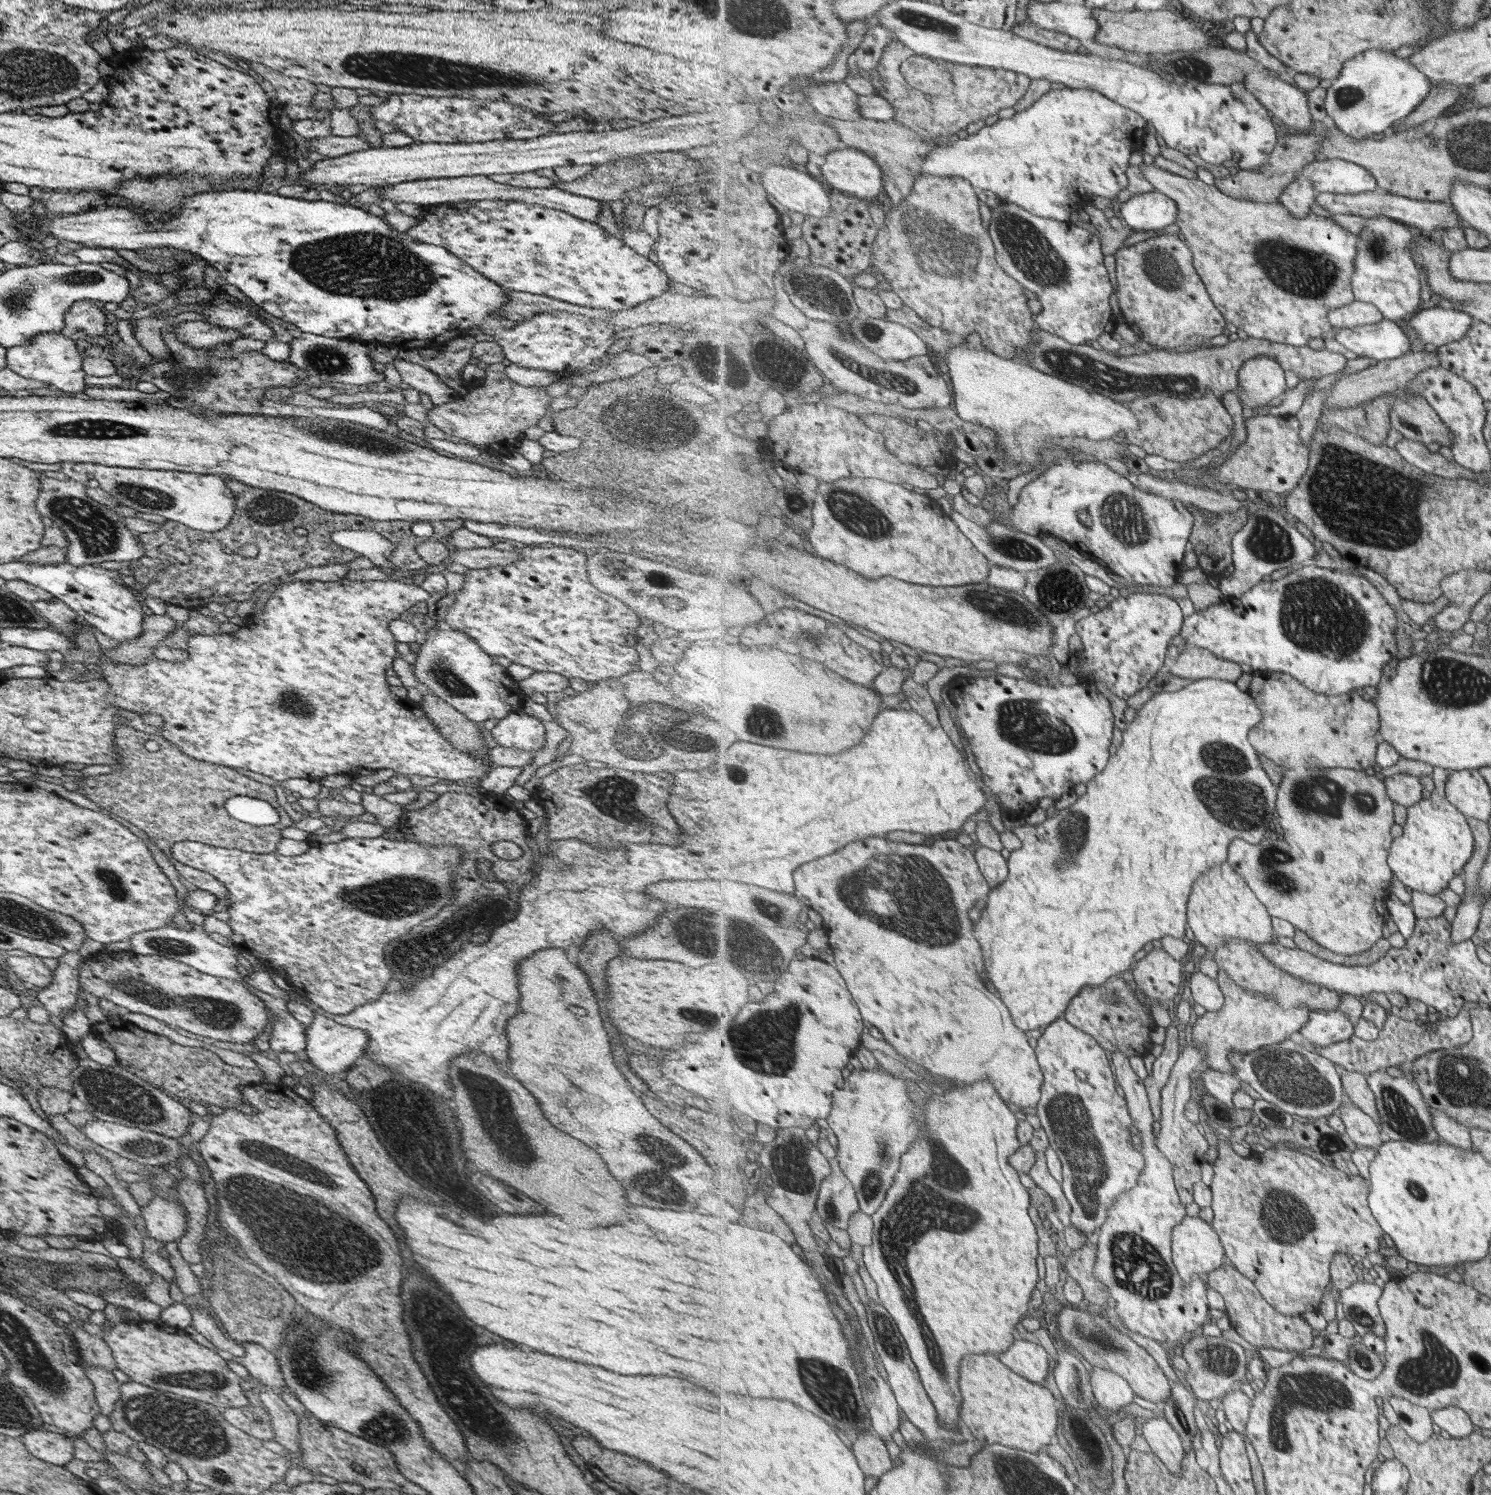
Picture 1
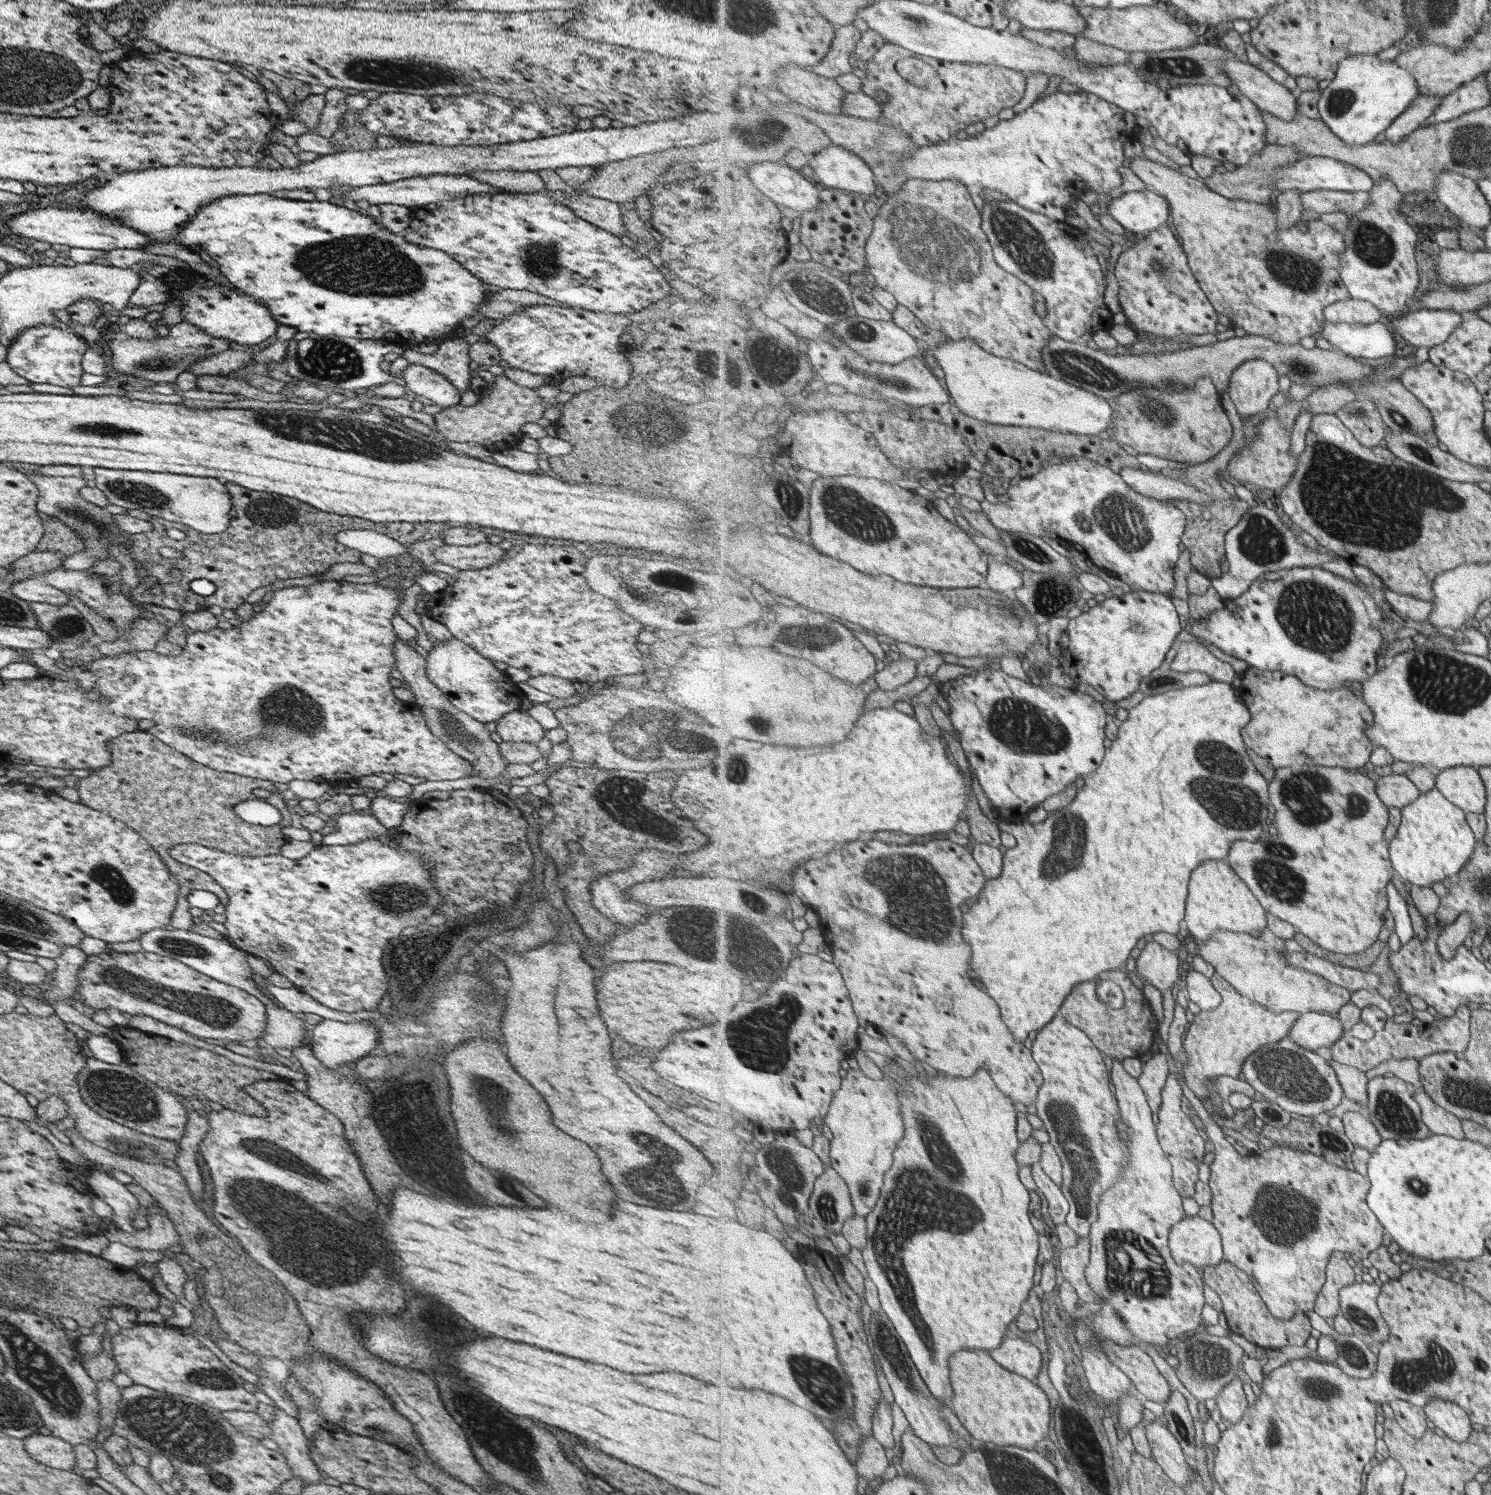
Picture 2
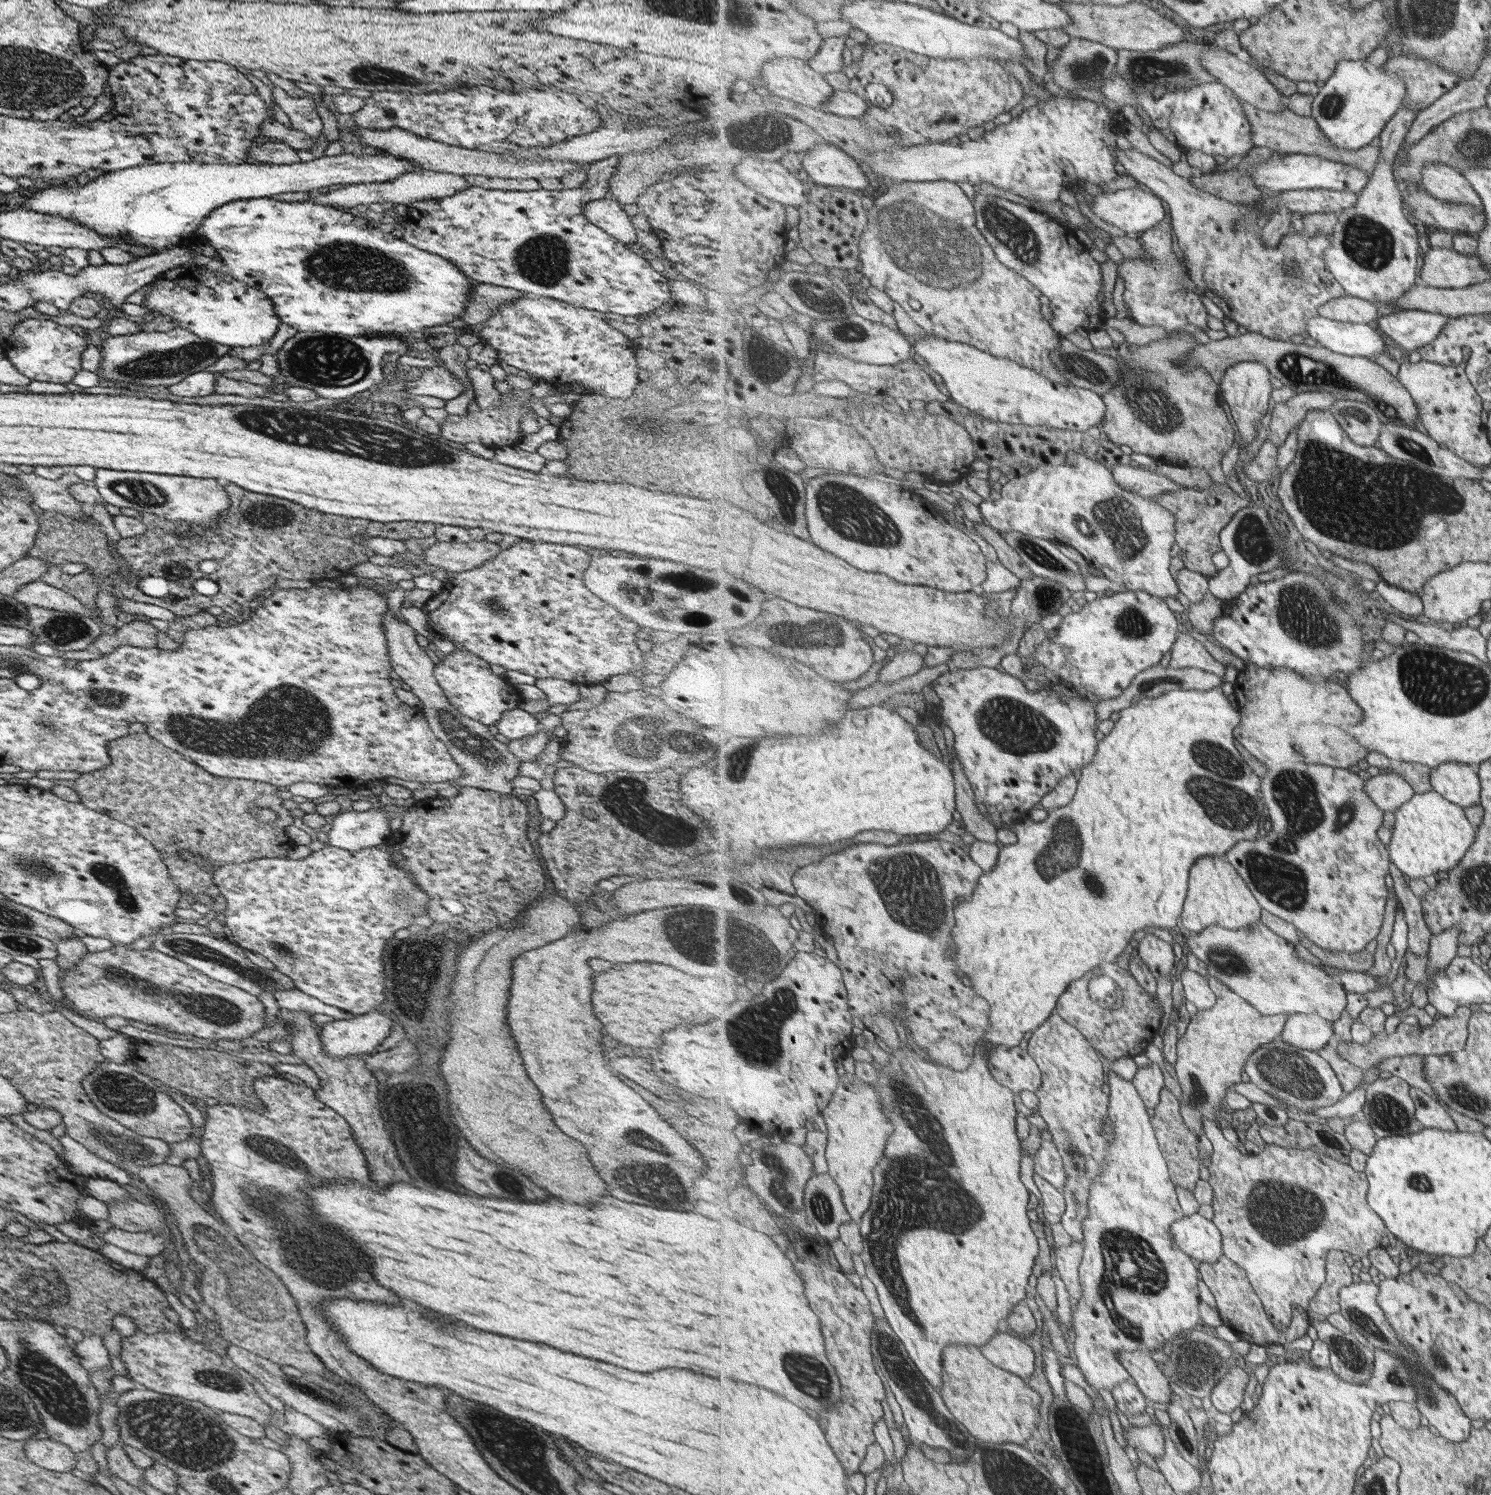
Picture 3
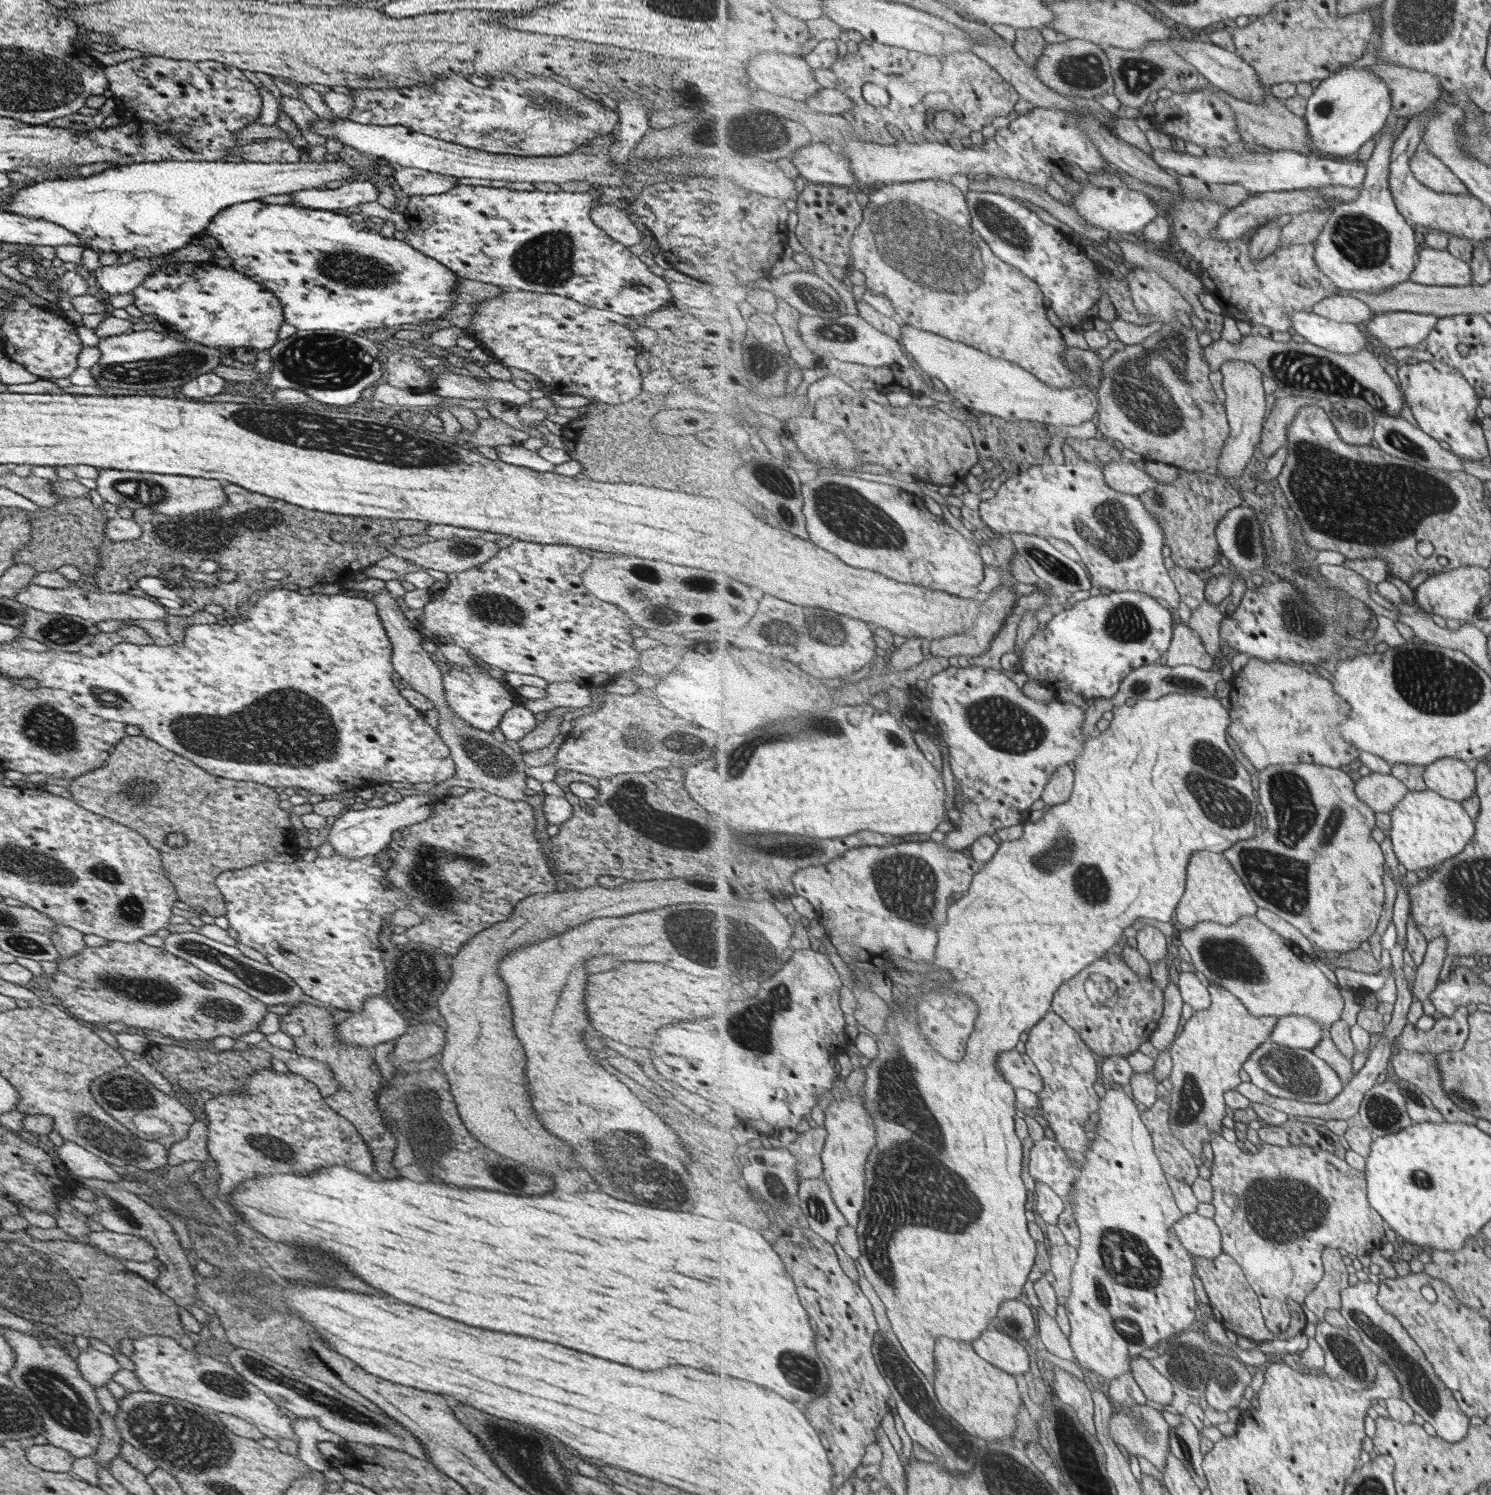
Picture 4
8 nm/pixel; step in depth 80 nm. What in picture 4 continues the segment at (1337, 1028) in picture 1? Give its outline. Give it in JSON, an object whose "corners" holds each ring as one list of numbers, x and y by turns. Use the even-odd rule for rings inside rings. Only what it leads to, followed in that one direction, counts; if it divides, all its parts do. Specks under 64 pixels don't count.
{"corners":[[1291,1015,1280,1017,1270,1040,1294,1049,1313,1050,1323,1040,1324,1034,1328,1033,1324,1032,1322,1026,1315,1018,1303,1015]]}

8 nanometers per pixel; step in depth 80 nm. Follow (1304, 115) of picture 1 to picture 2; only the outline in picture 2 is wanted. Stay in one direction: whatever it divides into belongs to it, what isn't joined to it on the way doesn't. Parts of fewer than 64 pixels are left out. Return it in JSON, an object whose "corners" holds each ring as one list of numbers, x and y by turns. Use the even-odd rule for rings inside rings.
{"corners":[[1226,58,1222,60,1222,69,1230,76,1233,85,1261,107,1262,111,1283,120,1293,120,1300,114,1297,95,1251,62]]}

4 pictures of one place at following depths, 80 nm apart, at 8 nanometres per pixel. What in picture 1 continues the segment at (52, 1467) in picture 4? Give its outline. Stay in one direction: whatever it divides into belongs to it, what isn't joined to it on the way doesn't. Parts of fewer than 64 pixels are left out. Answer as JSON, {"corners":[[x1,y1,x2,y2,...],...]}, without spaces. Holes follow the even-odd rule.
{"corners":[[39,1428,20,1438,25,1450,42,1461,63,1467,73,1458,72,1441,61,1434]]}

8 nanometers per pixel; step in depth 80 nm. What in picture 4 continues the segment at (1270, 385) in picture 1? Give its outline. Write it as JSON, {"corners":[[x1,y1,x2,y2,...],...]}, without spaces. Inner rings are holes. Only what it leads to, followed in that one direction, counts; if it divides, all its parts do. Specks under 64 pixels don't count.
{"corners":[[1233,360,1225,362,1219,371,1222,376,1222,390,1225,394,1224,403,1228,413,1229,426,1232,431,1226,440,1222,455,1219,457,1217,476,1235,478,1241,476,1247,464,1251,462,1257,444,1262,440,1267,415,1267,394,1263,388,1264,373,1253,363]]}

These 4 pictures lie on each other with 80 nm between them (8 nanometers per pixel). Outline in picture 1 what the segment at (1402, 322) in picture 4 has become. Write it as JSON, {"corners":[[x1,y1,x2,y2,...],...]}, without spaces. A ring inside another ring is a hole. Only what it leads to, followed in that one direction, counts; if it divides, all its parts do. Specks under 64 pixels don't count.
{"corners":[[1433,305,1421,309,1409,318,1409,328,1413,328,1423,344,1433,344,1437,347,1461,341,1471,330,1475,318,1469,313]]}

